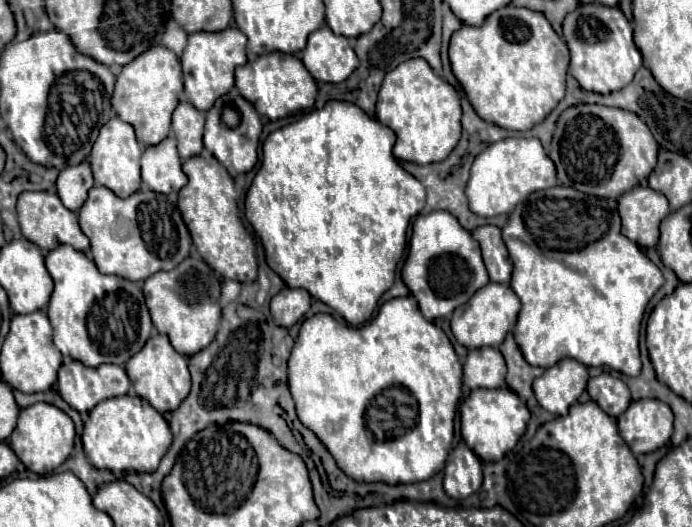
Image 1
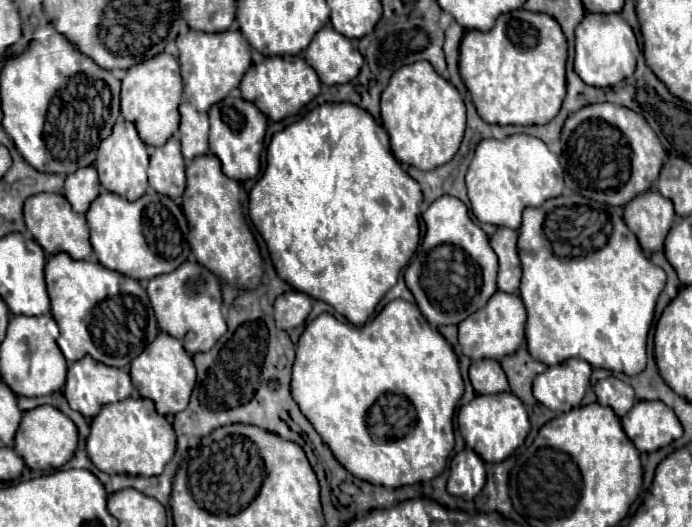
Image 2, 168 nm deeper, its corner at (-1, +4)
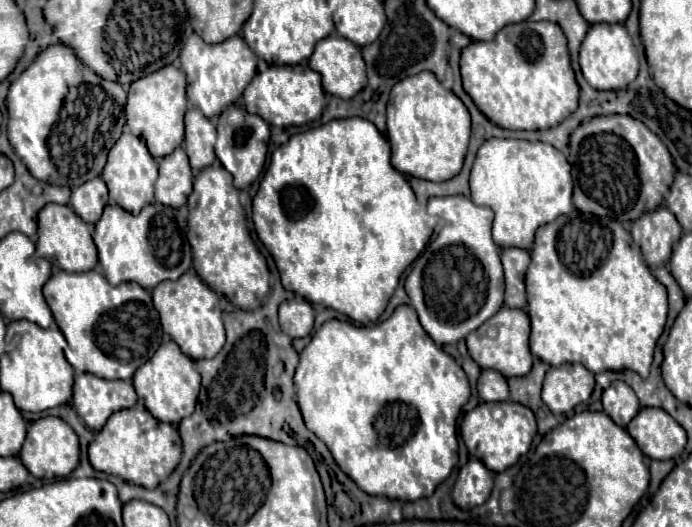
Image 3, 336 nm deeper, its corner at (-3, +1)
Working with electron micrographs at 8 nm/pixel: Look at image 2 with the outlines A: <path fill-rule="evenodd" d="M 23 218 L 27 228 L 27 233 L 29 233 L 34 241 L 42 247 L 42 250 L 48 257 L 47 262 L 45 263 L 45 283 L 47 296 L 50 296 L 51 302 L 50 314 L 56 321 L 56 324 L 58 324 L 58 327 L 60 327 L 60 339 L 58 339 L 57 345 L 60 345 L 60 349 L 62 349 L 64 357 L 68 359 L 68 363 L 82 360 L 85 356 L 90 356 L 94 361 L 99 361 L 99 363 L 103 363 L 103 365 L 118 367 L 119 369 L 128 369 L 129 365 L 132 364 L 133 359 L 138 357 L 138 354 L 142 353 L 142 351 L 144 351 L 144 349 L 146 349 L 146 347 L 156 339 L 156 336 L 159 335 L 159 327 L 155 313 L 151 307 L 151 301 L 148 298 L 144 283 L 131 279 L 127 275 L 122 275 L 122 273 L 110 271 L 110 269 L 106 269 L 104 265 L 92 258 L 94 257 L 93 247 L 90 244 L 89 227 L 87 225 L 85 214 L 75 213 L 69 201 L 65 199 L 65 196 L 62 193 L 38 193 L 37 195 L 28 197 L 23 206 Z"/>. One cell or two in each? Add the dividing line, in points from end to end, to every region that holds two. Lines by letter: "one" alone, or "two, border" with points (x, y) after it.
A: two, border (48, 257), (58, 252), (65, 252), (76, 260), (92, 258)

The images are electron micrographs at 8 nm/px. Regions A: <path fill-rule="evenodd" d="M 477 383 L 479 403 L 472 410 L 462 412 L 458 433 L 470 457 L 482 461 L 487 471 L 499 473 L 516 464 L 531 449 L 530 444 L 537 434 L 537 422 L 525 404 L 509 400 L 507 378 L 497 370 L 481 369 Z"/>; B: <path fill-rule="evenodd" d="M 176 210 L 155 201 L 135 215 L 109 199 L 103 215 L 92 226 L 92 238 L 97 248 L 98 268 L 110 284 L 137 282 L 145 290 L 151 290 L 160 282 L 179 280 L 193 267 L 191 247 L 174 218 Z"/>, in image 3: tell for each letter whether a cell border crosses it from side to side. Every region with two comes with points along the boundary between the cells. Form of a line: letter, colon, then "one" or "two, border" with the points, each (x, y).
A: two, border (480, 400), (494, 401), (508, 400)
B: one

